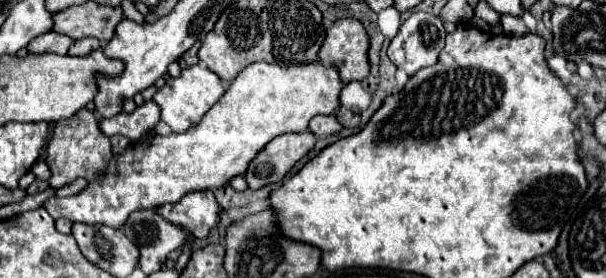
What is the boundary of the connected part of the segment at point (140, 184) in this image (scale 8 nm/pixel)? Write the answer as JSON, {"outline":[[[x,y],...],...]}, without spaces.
{"outline":[[[318,60],[308,64],[288,66],[288,68],[266,64],[266,62],[252,62],[238,72],[238,76],[226,88],[222,98],[208,110],[208,114],[204,114],[204,118],[196,126],[188,128],[182,134],[174,134],[174,132],[168,136],[154,134],[148,142],[138,140],[128,144],[128,148],[122,154],[112,156],[100,180],[88,182],[88,186],[76,196],[68,196],[68,198],[52,196],[42,206],[48,210],[48,214],[54,220],[68,218],[72,222],[122,228],[134,210],[158,208],[168,202],[174,204],[192,190],[214,190],[214,188],[226,186],[234,176],[246,172],[248,164],[258,156],[258,152],[272,138],[286,132],[306,132],[308,122],[316,114],[336,112],[340,90],[342,90],[342,84],[336,70],[322,66],[322,62]]]}

